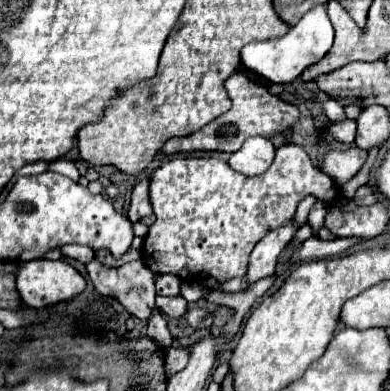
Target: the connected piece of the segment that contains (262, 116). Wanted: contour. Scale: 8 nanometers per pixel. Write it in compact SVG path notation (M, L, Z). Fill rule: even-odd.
M233 73L225 81L225 89L229 93L229 99L233 101L231 109L227 113L223 113L221 117L213 119L211 123L207 123L203 129L195 131L193 135L169 139L163 145L161 153L165 153L165 155L173 155L173 153L181 153L181 151L229 151L229 153L233 153L243 145L243 141L247 137L253 137L253 135L271 137L275 133L289 129L297 121L295 105L289 105L289 103L281 101L279 97L271 95L263 85L247 79L243 73Z

